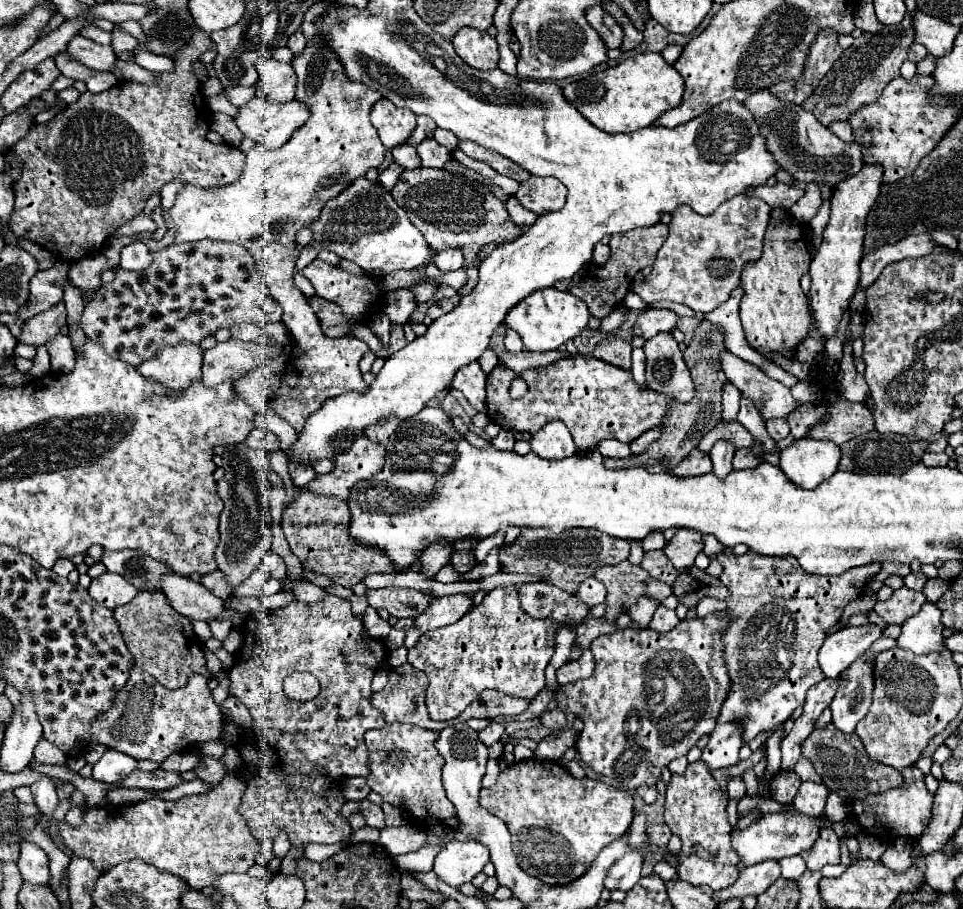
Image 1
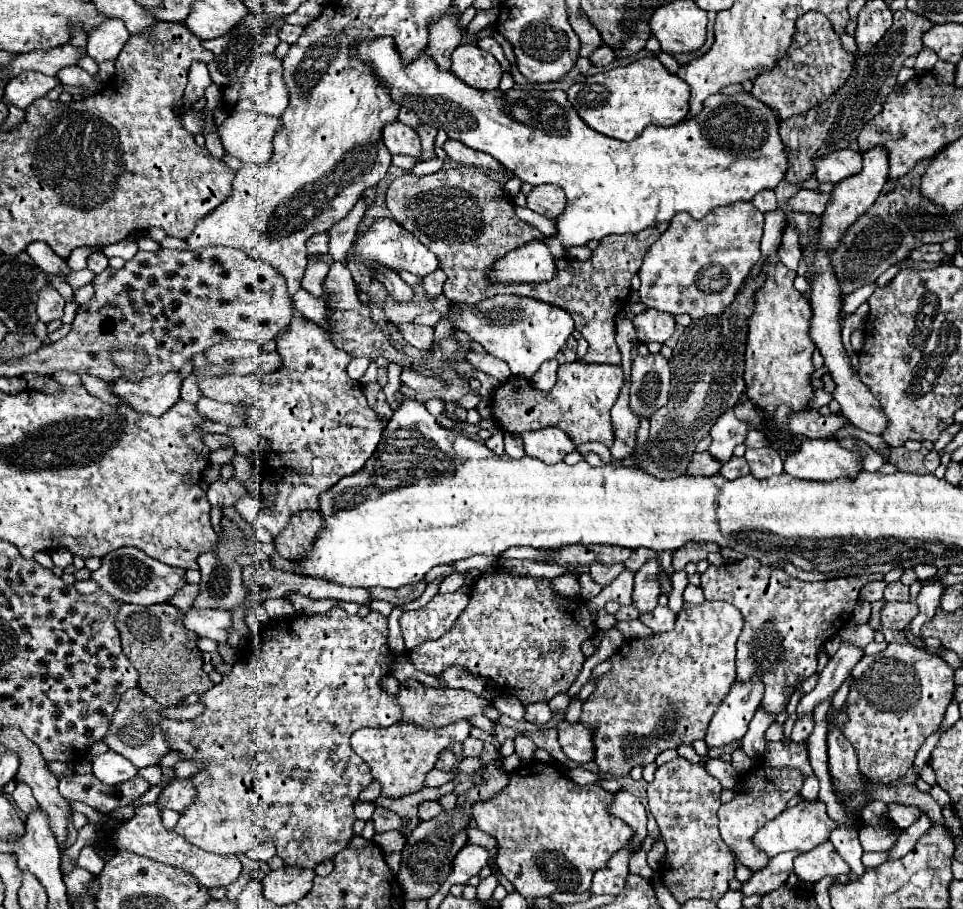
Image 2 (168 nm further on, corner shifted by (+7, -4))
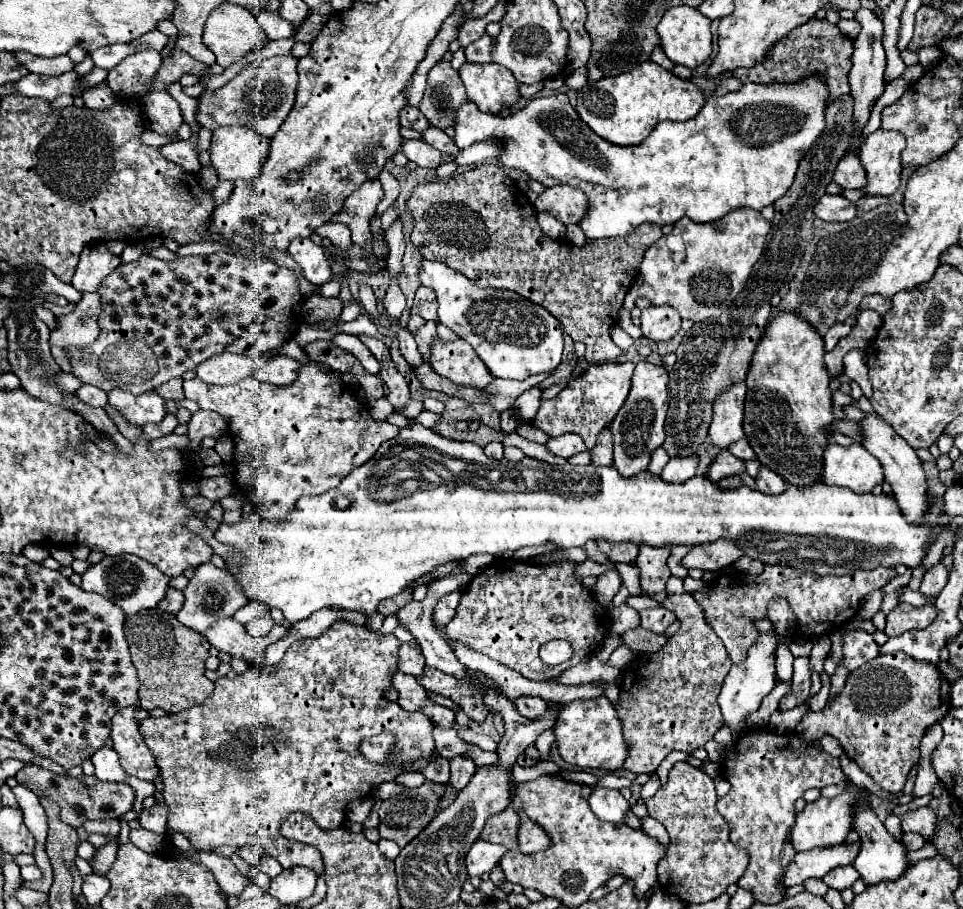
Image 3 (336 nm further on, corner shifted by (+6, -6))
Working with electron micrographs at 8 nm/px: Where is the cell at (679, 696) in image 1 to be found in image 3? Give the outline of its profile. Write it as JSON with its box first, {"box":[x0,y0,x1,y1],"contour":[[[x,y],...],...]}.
{"box":[613,593,731,773],"contour":[[[669,593],[667,599],[663,601],[663,607],[677,615],[677,619],[681,621],[679,631],[667,641],[665,647],[661,647],[655,653],[639,655],[629,667],[621,671],[619,699],[613,703],[621,719],[623,737],[629,749],[629,755],[623,763],[623,769],[629,773],[653,773],[673,749],[693,753],[695,749],[703,747],[709,739],[713,739],[713,735],[721,729],[717,695],[725,675],[731,669],[731,659],[727,655],[727,649],[723,647],[723,641],[717,637],[713,627],[707,623],[703,607],[689,593],[683,595]]]}

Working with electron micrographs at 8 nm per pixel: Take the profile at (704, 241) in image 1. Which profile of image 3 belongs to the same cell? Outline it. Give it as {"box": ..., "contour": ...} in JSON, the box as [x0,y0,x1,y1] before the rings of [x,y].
{"box":[623,207,771,321],"contour":[[[747,207],[733,209],[719,221],[703,225],[693,223],[689,217],[679,219],[669,239],[675,236],[681,237],[681,241],[665,241],[665,237],[661,237],[645,251],[641,263],[643,285],[638,291],[627,292],[623,307],[630,311],[636,299],[643,296],[653,305],[677,309],[681,319],[705,321],[709,317],[719,317],[747,283],[753,265],[761,257],[769,229],[771,223],[763,219],[759,211]]]}

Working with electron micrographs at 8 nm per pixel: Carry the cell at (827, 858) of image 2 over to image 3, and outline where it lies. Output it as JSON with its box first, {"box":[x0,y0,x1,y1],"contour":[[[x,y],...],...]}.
{"box":[823,865,859,891],"contour":[[[843,865],[843,867],[835,867],[831,869],[825,877],[823,877],[823,883],[841,891],[841,889],[847,889],[851,887],[855,881],[859,879],[859,873],[853,865]]]}

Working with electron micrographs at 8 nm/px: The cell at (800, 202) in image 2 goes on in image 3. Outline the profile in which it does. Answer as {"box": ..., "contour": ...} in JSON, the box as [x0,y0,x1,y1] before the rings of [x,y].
{"box":[813,193,855,221],"contour":[[[825,193],[813,207],[813,213],[823,221],[851,221],[855,217],[855,203],[841,195]]]}

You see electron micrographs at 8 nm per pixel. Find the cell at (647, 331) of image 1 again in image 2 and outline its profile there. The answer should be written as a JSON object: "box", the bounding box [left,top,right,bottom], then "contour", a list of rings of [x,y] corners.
{"box":[634,309,676,343],"contour":[[[646,309],[644,313],[634,317],[634,327],[640,343],[650,343],[650,341],[664,343],[674,333],[676,321],[674,321],[674,315],[670,313]]]}

